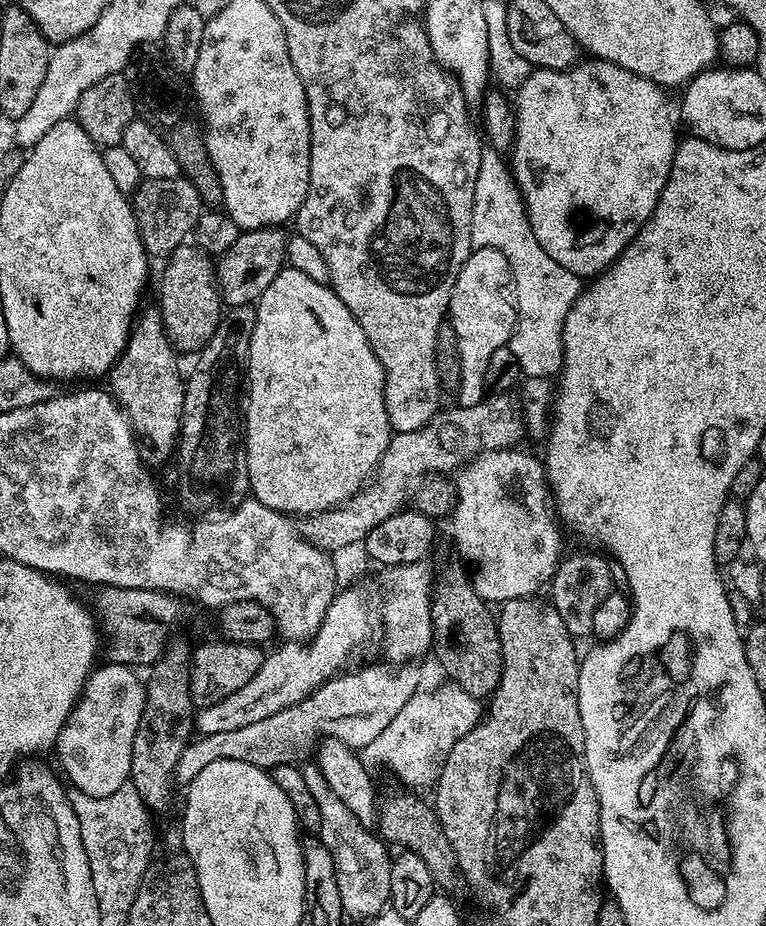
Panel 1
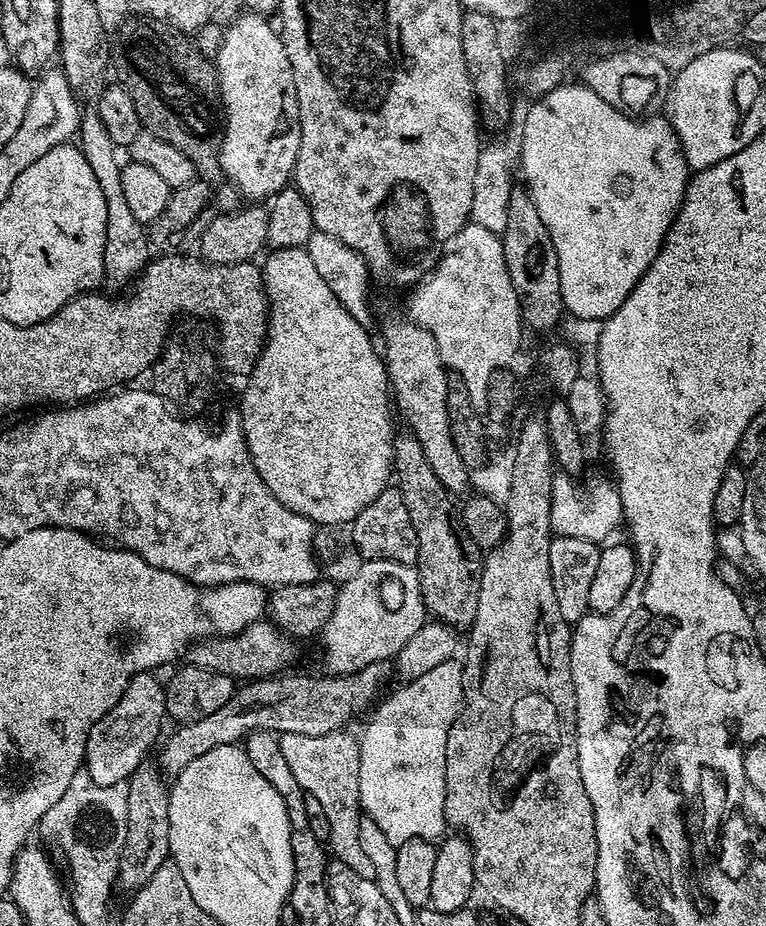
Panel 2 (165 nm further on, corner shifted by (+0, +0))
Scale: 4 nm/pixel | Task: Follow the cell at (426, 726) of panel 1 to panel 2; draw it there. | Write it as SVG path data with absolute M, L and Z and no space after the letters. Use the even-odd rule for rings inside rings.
M450 659L442 662L439 666L419 676L419 678L403 683L399 691L394 691L388 698L387 696L375 707L375 710L363 736L359 737L359 768L358 768L358 790L360 805L365 815L376 822L382 830L384 836L388 838L394 846L408 842L411 838L422 838L423 840L435 841L439 839L446 830L447 820L445 818L445 786L446 786L446 740L449 737L450 726L457 720L461 706L464 701L464 687L462 678L464 677L463 663L457 659Z

